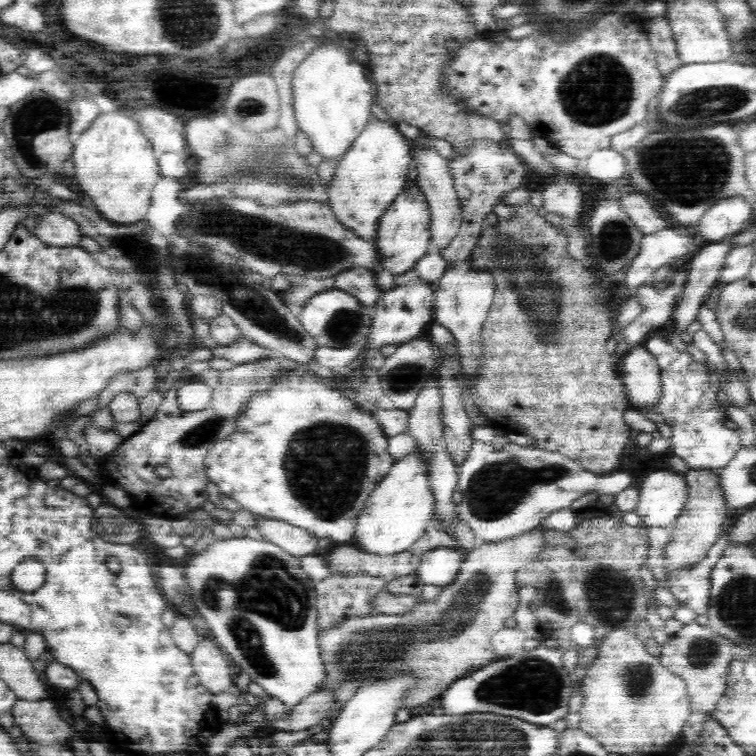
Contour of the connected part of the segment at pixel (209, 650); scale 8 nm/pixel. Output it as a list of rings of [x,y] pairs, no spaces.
[[[202,640],[191,653],[196,680],[200,685],[206,686],[215,695],[233,693],[234,675],[230,672],[232,662],[214,640]]]

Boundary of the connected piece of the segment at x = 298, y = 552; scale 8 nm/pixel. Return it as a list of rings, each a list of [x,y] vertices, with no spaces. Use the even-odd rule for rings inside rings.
[[[257,516],[260,525],[257,535],[267,541],[277,544],[292,556],[310,556],[316,554],[318,547],[317,536],[307,530],[295,527],[293,524],[278,519],[262,519]]]

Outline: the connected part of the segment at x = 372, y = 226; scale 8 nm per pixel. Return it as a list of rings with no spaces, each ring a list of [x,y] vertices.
[[[372,118],[337,162],[332,184],[327,190],[329,207],[338,222],[359,237],[372,239],[376,236],[381,216],[408,185],[406,176],[412,160],[409,141],[398,127]]]

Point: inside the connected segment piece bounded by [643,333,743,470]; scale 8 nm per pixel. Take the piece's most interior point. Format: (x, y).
(689, 405)

